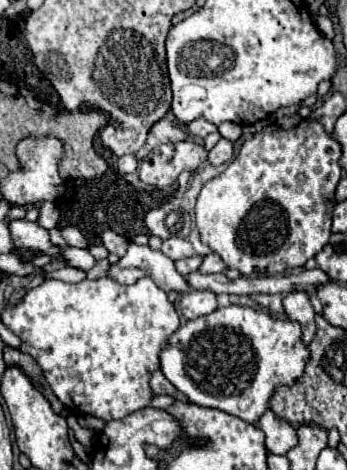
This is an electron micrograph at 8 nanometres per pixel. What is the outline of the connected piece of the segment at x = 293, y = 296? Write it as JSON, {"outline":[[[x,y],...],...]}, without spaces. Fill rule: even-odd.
{"outline":[[[303,290],[285,294],[283,308],[285,308],[287,318],[301,326],[303,344],[309,344],[313,340],[313,336],[315,336],[315,320],[313,320],[315,312],[313,312],[313,306],[309,302],[309,294],[303,292]]]}

